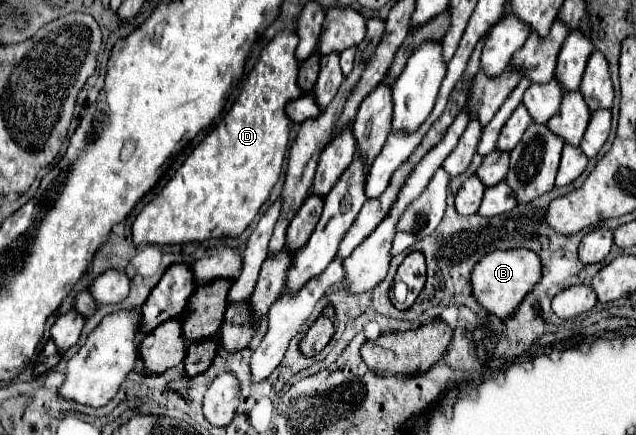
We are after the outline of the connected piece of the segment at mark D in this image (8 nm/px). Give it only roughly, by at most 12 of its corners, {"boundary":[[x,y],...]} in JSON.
{"boundary":[[278,32],[228,114],[132,222],[134,244],[238,238],[300,98]]}

